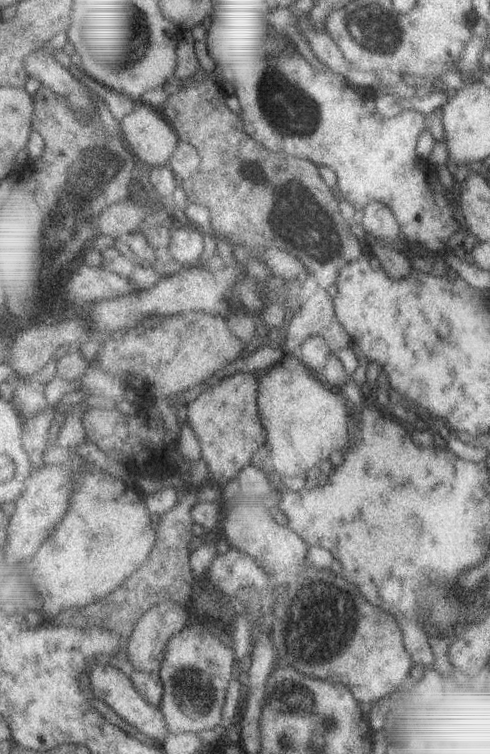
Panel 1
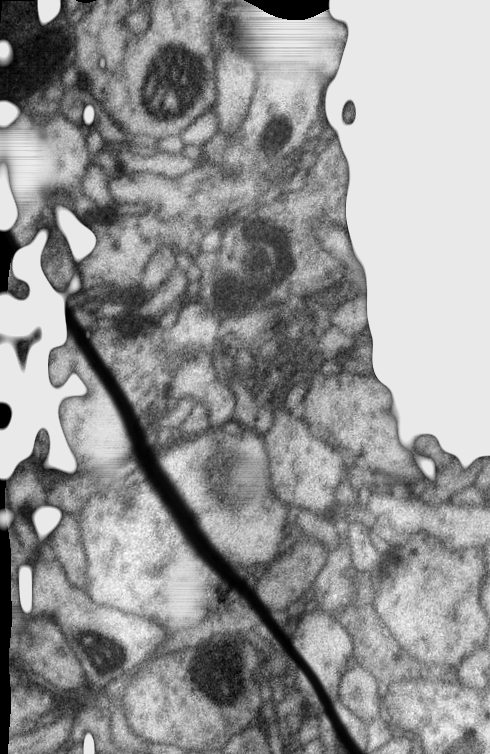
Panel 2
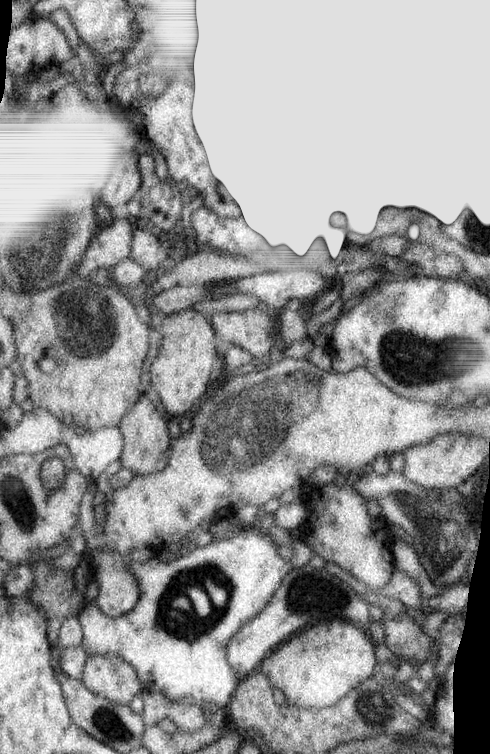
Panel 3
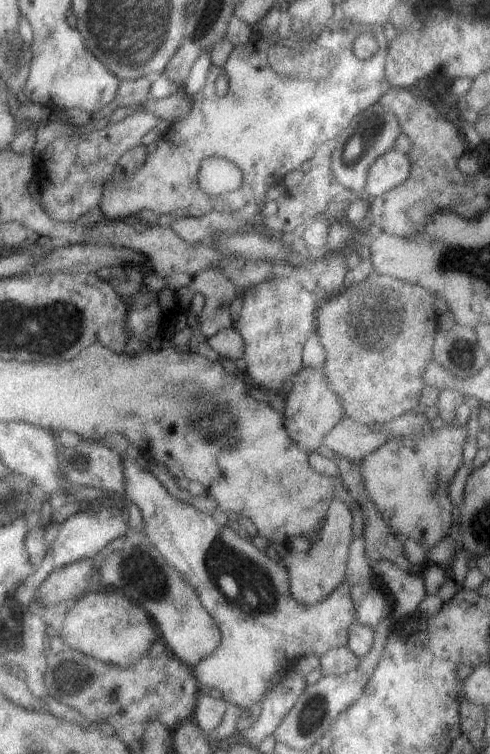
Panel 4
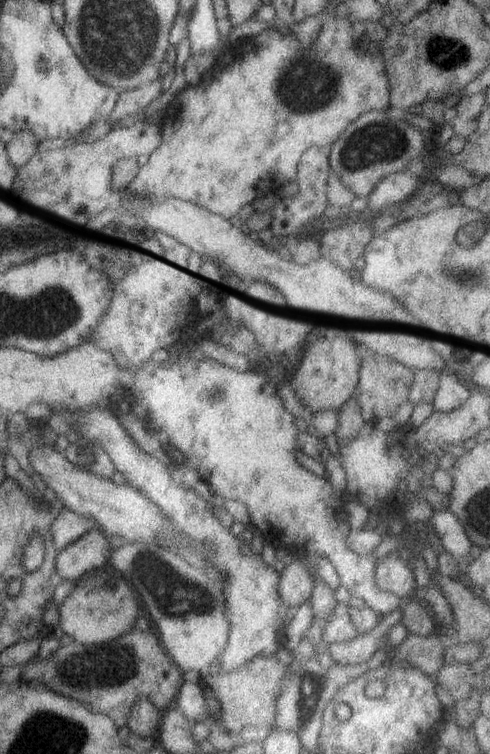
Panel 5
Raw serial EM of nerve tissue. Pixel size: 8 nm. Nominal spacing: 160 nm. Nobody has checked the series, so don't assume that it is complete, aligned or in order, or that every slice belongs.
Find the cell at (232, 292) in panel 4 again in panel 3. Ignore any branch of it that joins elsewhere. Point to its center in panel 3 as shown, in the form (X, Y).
(252, 329)

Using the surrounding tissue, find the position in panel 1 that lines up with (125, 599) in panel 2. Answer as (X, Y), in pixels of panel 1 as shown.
(426, 562)

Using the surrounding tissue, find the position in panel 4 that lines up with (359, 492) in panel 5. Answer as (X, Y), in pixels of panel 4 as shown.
(355, 503)

